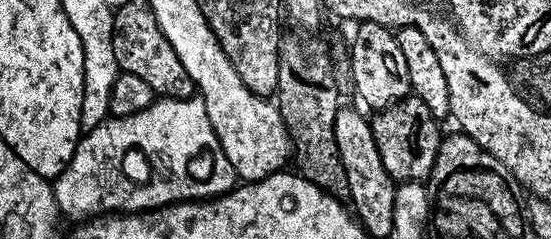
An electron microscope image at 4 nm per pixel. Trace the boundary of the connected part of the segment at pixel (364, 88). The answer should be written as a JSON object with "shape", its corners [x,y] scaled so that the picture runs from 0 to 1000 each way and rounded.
{"shape":[[[661,88],[650,92],[646,113],[641,184],[633,197],[633,314],[641,326],[641,364],[650,406],[677,448],[679,469],[697,464],[746,393],[739,251],[731,243],[731,205],[724,205],[721,151],[708,117]]]}

